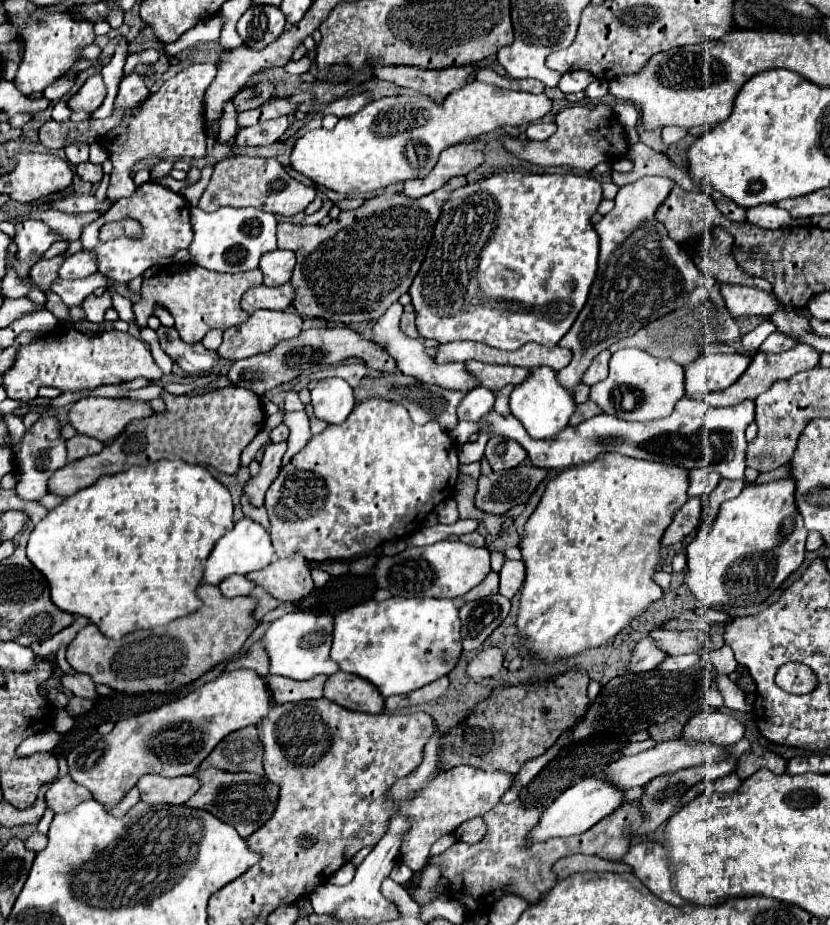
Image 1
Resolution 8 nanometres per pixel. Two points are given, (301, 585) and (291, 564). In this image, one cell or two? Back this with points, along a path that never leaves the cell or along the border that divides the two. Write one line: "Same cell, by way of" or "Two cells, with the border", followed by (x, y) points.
Same cell, by way of (289, 579)

